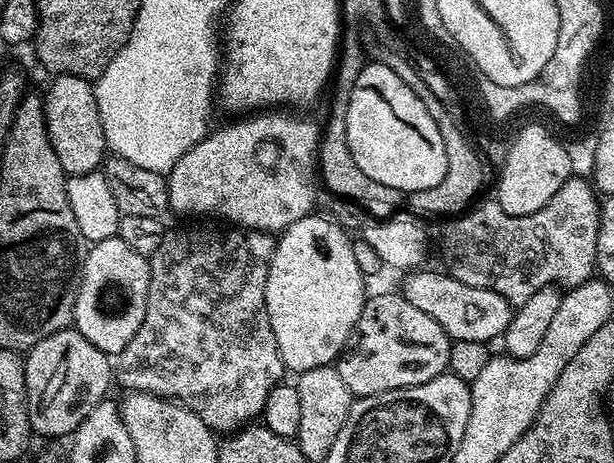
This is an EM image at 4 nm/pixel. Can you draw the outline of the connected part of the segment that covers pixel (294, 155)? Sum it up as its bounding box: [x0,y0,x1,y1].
[167,110,319,234]

